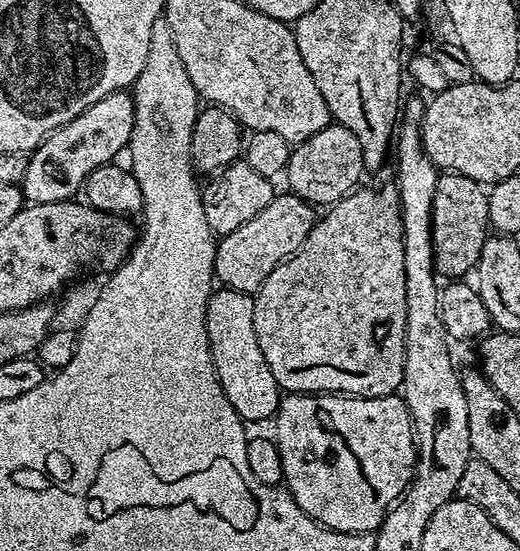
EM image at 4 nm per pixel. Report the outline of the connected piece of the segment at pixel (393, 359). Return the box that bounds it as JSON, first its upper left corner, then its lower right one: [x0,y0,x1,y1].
[253,186,406,399]

